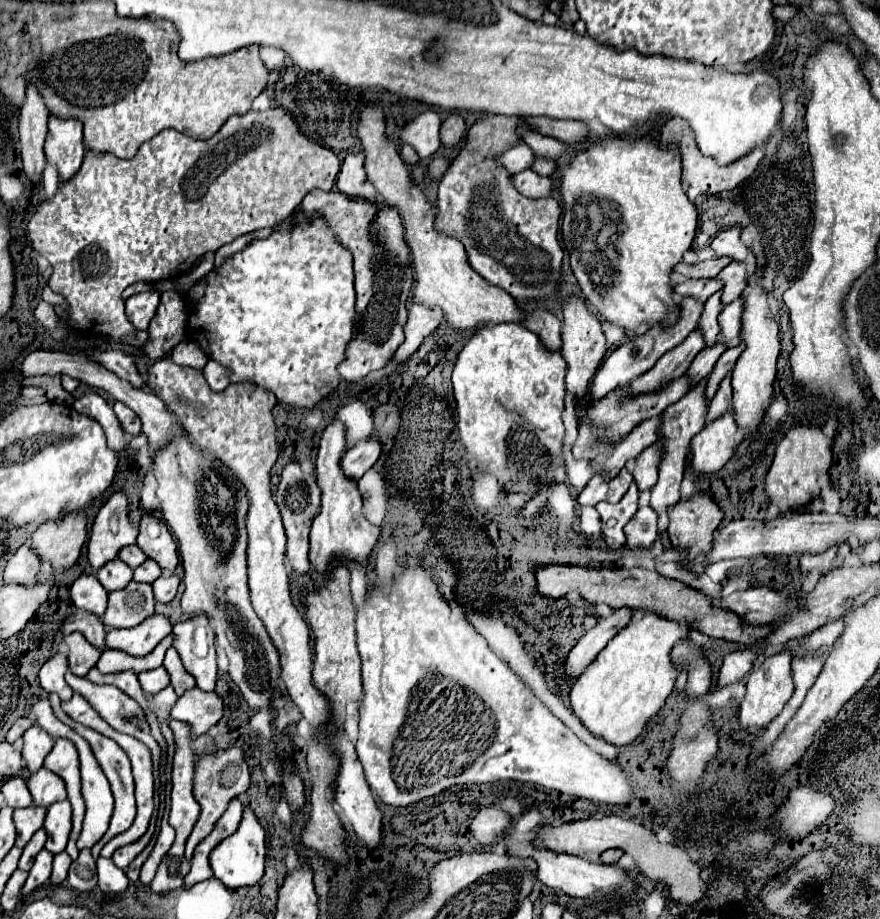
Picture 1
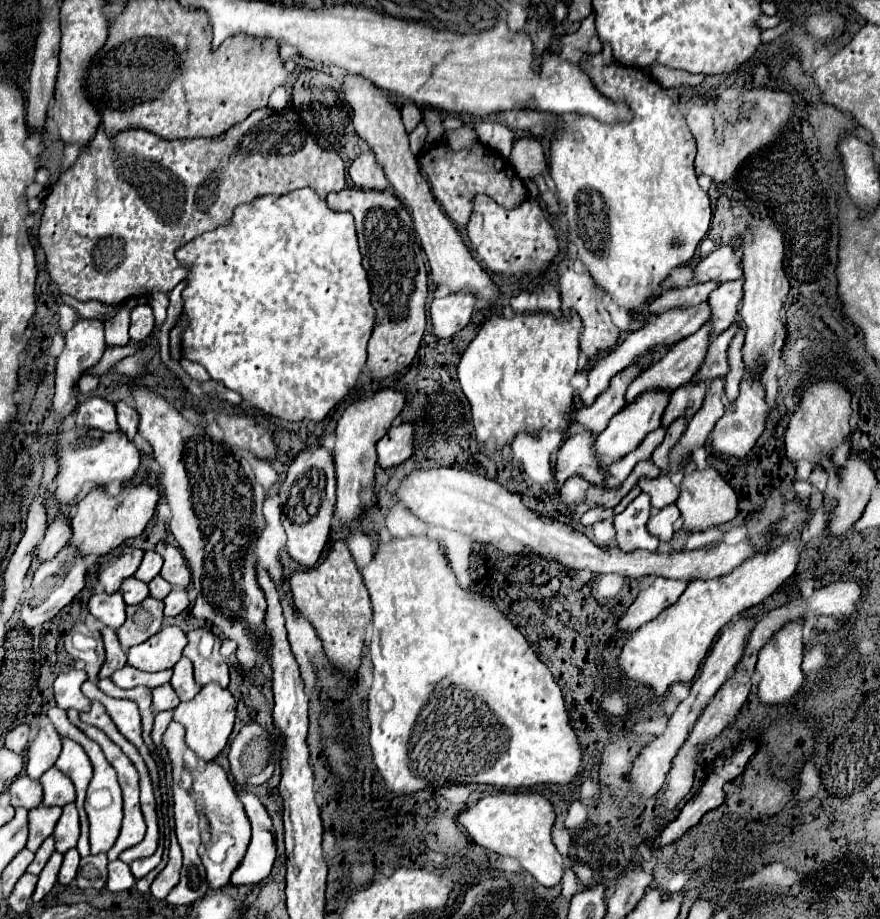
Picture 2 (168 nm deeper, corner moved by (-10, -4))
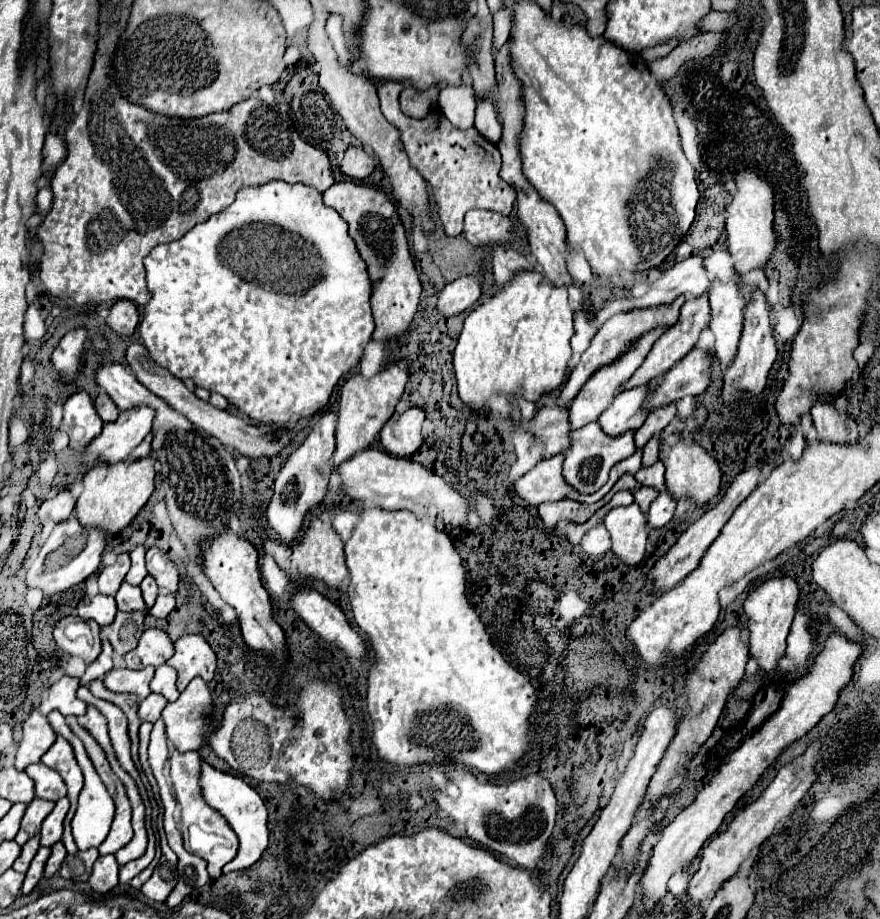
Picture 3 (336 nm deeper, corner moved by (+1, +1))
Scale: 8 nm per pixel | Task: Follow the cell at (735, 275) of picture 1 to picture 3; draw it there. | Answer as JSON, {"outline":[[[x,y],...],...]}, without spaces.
{"outline":[[[707,294],[699,296],[697,300],[687,300],[687,302],[681,306],[679,322],[677,322],[673,328],[669,328],[669,330],[663,332],[663,336],[653,344],[651,352],[647,354],[645,362],[637,368],[637,372],[635,372],[627,382],[623,382],[623,384],[619,386],[619,392],[631,390],[631,388],[637,388],[637,386],[643,386],[643,384],[649,384],[651,380],[657,380],[657,378],[661,378],[665,372],[669,372],[669,368],[673,368],[685,354],[689,354],[689,352],[695,348],[695,344],[697,344],[697,340],[699,340],[699,334],[701,334],[701,330],[703,330],[707,324],[709,324]]]}

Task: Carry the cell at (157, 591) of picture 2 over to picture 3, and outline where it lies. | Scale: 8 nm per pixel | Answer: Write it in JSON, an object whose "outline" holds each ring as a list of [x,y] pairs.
{"outline":[[[145,576],[145,580],[141,582],[141,590],[143,590],[143,598],[147,608],[153,608],[155,598],[157,598],[157,582],[153,580],[153,576]]]}

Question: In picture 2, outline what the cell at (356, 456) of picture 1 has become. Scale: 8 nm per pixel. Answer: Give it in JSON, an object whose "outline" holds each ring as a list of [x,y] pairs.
{"outline":[[[410,423],[396,425],[378,441],[376,451],[382,469],[392,469],[412,455],[412,429]]]}

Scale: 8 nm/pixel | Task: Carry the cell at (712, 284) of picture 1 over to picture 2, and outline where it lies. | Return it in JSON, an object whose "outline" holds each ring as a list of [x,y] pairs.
{"outline":[[[702,301],[702,303],[692,305],[692,307],[674,307],[674,309],[668,309],[668,311],[660,313],[658,317],[654,317],[654,319],[652,319],[648,325],[644,325],[642,329],[630,333],[630,335],[626,337],[626,341],[622,341],[612,353],[604,355],[600,361],[596,361],[596,363],[588,369],[588,385],[586,385],[584,393],[582,393],[582,402],[593,403],[594,399],[608,387],[610,379],[612,379],[616,373],[624,371],[628,365],[632,365],[634,361],[638,361],[640,357],[644,357],[654,345],[658,345],[658,343],[664,343],[664,345],[676,343],[678,339],[684,339],[684,337],[696,333],[696,329],[700,329],[708,319],[710,319],[710,303],[708,303],[708,301]]]}

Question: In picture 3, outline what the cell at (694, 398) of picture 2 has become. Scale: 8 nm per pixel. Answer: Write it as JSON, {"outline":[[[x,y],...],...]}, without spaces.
{"outline":[[[675,404],[671,406],[665,406],[663,410],[659,408],[657,412],[651,412],[645,420],[645,424],[635,432],[635,448],[643,448],[653,436],[657,436],[677,414],[677,408]]]}

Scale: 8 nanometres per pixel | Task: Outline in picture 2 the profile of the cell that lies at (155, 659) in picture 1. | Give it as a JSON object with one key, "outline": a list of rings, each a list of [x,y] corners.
{"outline":[[[124,665],[122,669],[118,669],[116,673],[112,673],[112,681],[122,687],[122,689],[132,689],[136,685],[146,685],[150,689],[168,683],[172,677],[172,669],[164,669],[164,671],[156,671],[156,673],[148,673],[148,671],[140,671],[136,667]]]}

